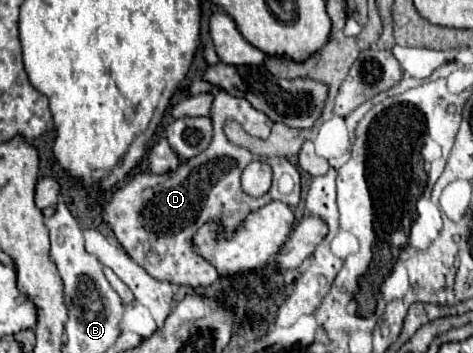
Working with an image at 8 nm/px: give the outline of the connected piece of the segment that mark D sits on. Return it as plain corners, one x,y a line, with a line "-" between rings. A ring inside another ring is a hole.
220,90
214,94
212,112
210,112
214,138
200,156
186,160
176,170
166,172
166,174
144,172
144,174
132,176
102,206
102,218
106,224
110,224
116,240
124,246
128,256
156,280
166,280
170,284
192,286
192,288
200,288
200,286
204,288
204,286
218,282
220,276
218,276
216,268
208,260
200,258
192,248
192,236
204,222
220,220
222,232
226,234
238,222
242,222
246,218
246,214
262,208
264,204
268,204
272,200
286,202
292,208
296,208
300,202
298,168
292,162
288,162
286,158
254,156
240,146
228,144
228,140
222,132
222,126
228,118
240,122
250,136
258,136
258,138
268,138
270,128
274,124
266,114
254,110
244,98
234,98
-
252,160
266,162
274,172
272,188
268,190
268,194
264,194
260,198
248,196
240,186
240,174
242,174
244,166
-
284,174
288,174
290,180
286,180
286,190
280,190
278,182
280,182
280,176
284,176

